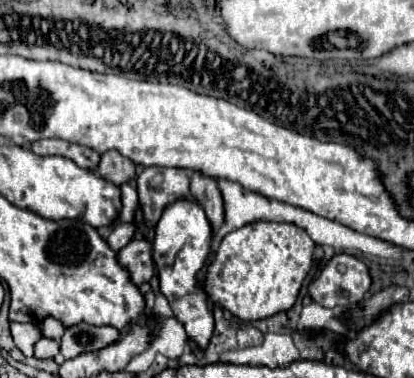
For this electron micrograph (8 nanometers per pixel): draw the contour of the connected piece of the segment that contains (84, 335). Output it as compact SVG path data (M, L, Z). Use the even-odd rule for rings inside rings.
M75 325L65 329L61 339L61 353L65 359L73 359L81 353L91 353L105 349L119 341L119 331L115 327L93 327L93 325Z

